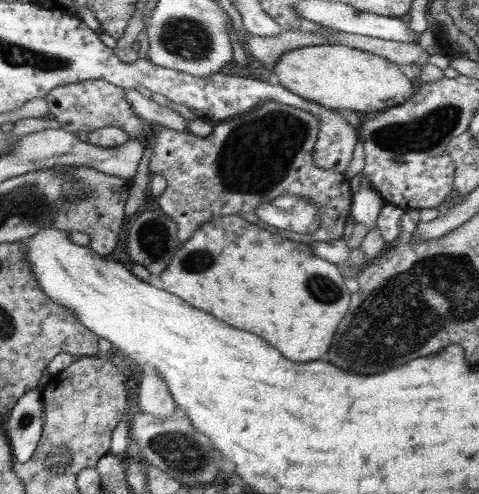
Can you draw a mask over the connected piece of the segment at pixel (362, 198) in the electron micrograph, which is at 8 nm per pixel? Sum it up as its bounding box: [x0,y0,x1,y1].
[351,189,384,231]

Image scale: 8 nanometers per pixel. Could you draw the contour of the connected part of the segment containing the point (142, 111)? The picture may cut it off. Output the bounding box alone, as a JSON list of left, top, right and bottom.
[125,88,188,133]

